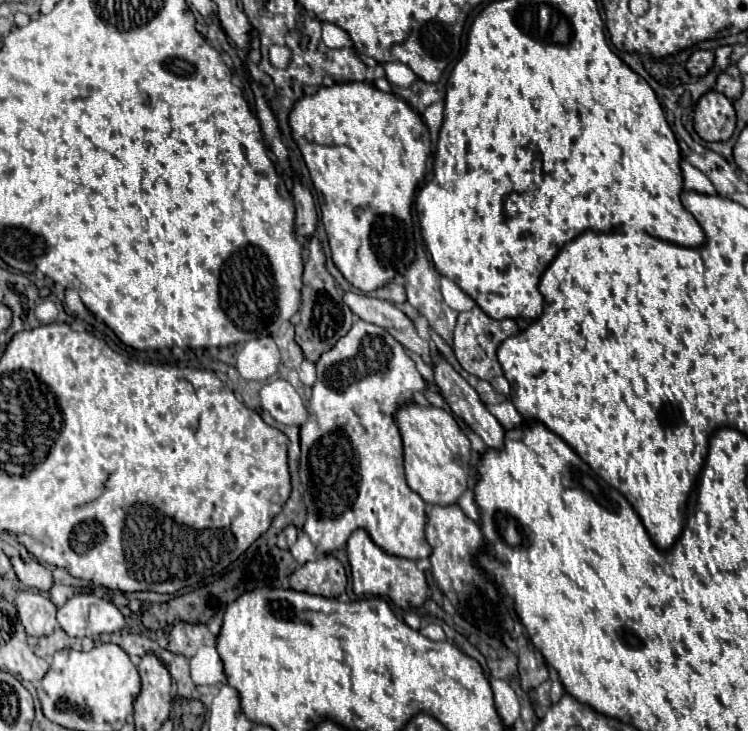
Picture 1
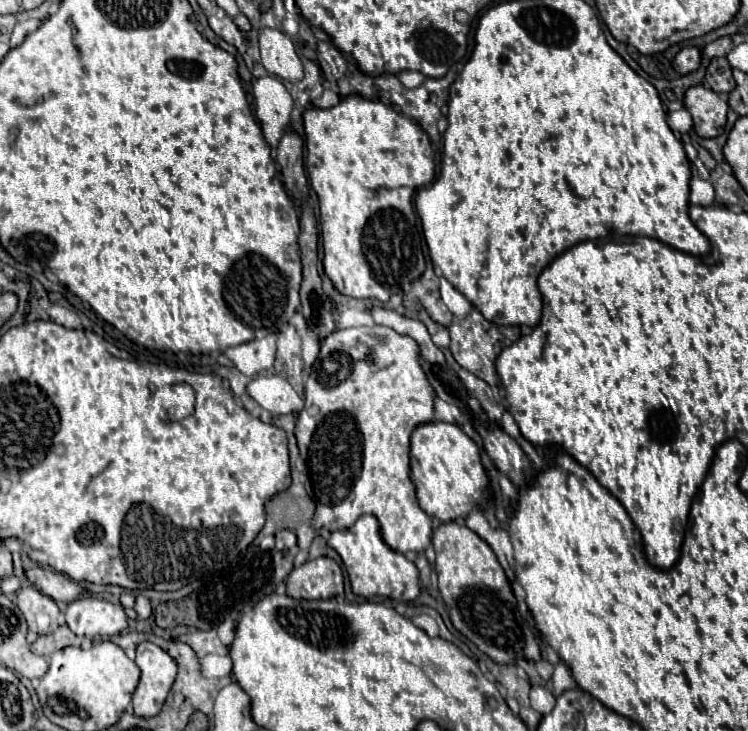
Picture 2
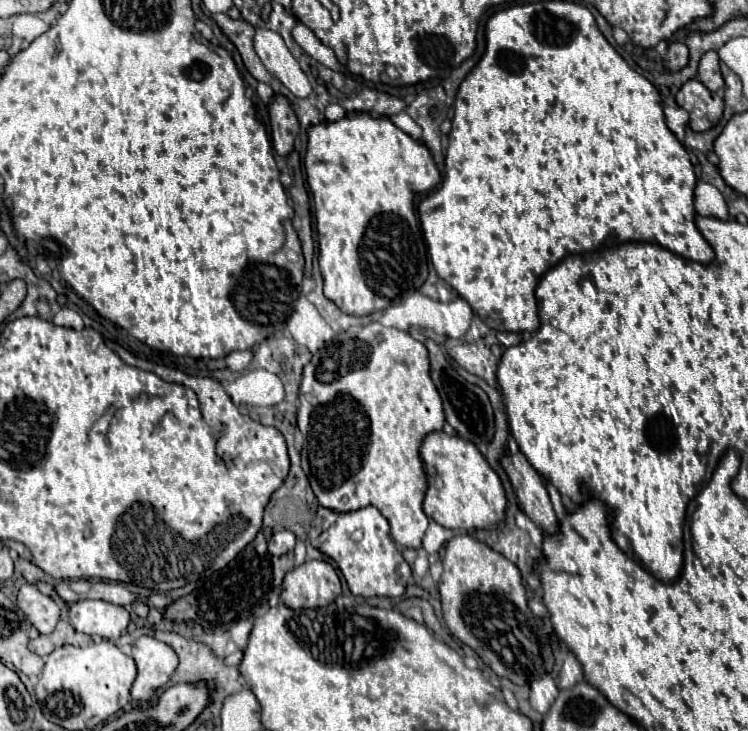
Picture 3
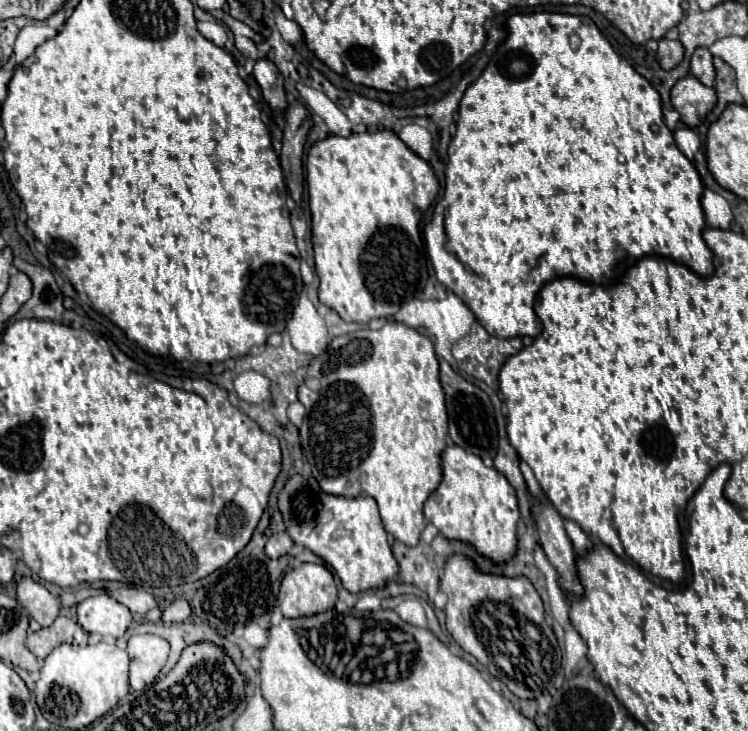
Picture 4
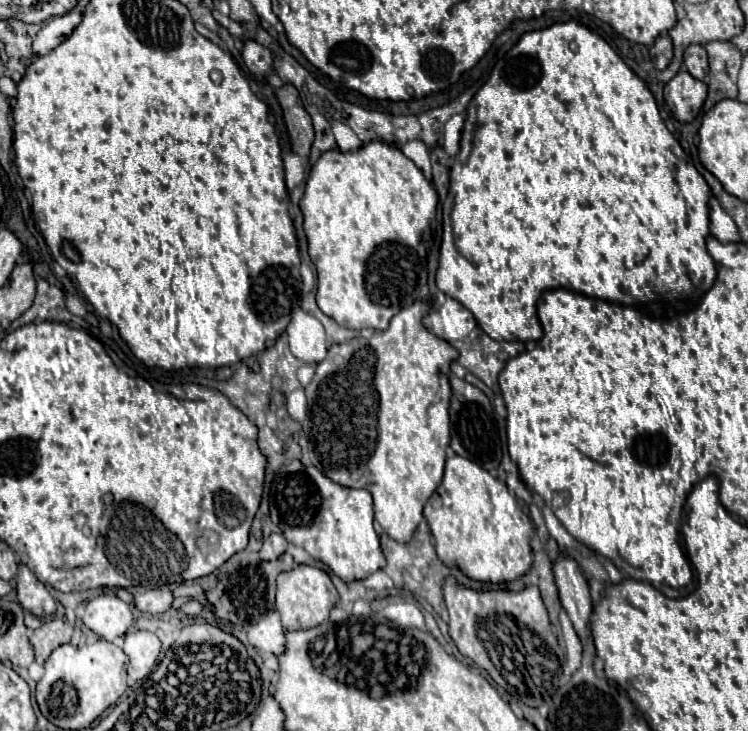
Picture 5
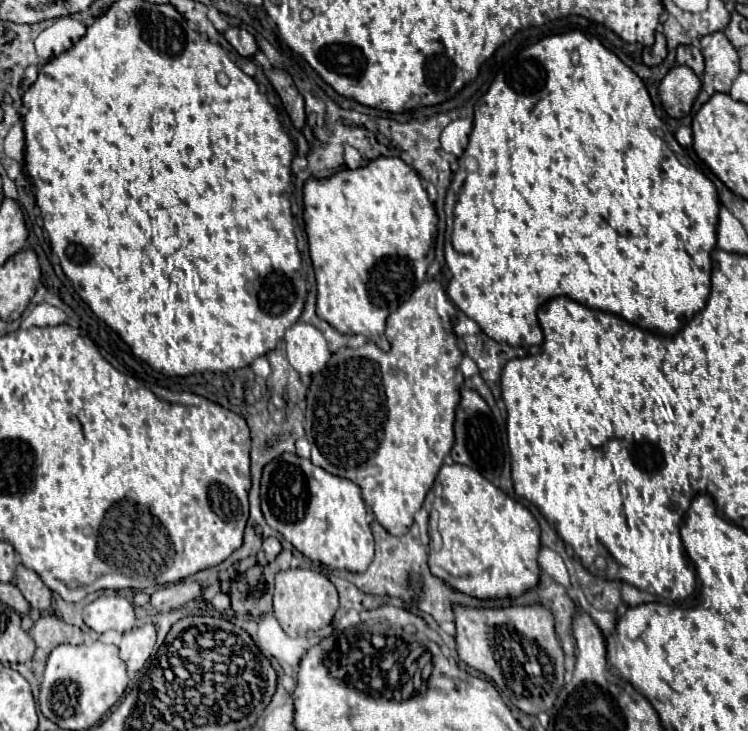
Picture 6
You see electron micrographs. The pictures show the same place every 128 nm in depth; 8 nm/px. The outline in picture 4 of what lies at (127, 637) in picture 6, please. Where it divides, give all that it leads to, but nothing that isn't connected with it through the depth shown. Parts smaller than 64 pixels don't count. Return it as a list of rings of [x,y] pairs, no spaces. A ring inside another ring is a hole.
[[[138,634],[128,640],[130,656],[130,686],[136,692],[144,692],[160,674],[168,658],[168,642],[154,634]]]

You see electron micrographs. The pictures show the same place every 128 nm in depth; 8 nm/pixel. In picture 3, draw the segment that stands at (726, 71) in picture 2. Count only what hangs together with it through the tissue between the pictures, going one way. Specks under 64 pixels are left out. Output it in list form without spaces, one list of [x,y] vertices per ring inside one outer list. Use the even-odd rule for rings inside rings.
[[[714,50],[706,52],[698,62],[698,80],[712,92],[724,86],[724,78],[720,72],[720,60]]]

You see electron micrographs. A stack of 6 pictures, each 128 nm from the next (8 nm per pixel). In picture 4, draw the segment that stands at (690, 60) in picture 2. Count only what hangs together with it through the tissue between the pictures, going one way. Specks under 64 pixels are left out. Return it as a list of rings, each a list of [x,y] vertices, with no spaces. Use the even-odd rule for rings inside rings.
[[[662,38],[658,42],[658,52],[656,52],[656,58],[660,62],[660,66],[664,70],[672,70],[676,64],[680,64],[684,56],[684,48],[680,44],[680,40],[668,40],[668,38]]]

